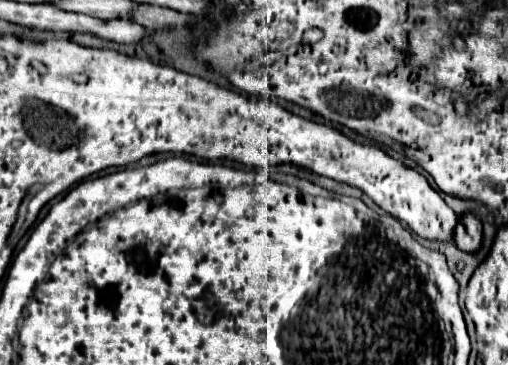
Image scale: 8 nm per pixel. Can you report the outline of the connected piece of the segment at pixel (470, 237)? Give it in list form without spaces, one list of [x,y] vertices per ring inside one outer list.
[[[465,214],[459,218],[455,230],[455,246],[463,252],[477,252],[483,242],[481,220],[475,214]]]

